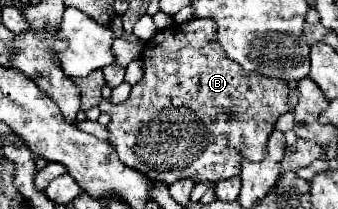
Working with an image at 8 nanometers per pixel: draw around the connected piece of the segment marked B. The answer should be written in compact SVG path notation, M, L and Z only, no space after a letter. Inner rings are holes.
M193 18L185 24L173 24L155 34L141 52L143 78L131 88L125 102L99 102L99 110L111 116L107 126L109 142L115 146L119 160L133 170L139 170L153 182L173 184L181 178L193 182L219 182L239 176L241 160L263 160L267 138L279 116L291 108L287 104L289 86L277 78L251 74L237 62L231 62L215 38L215 22Z

